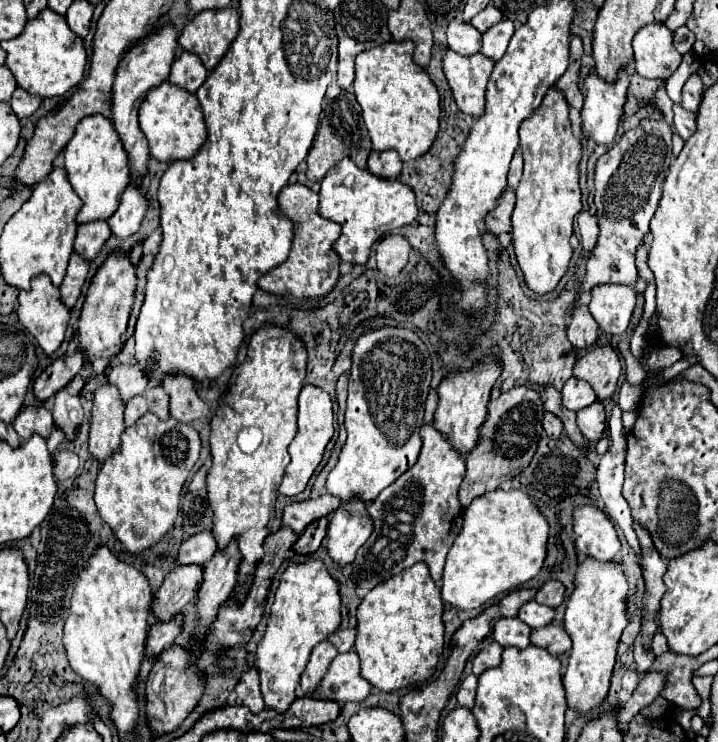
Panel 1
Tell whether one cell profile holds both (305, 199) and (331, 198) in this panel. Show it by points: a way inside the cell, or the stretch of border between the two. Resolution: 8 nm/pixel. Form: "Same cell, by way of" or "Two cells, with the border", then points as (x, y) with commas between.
Two cells, with the border (318, 193), (319, 206), (317, 213), (326, 220), (334, 221), (341, 226), (341, 236), (335, 241), (333, 249), (342, 262)

